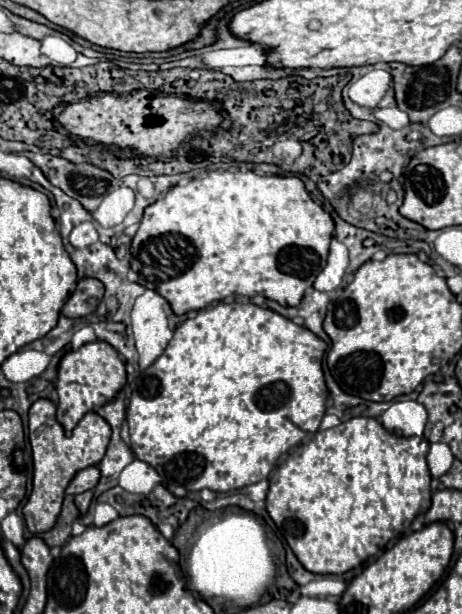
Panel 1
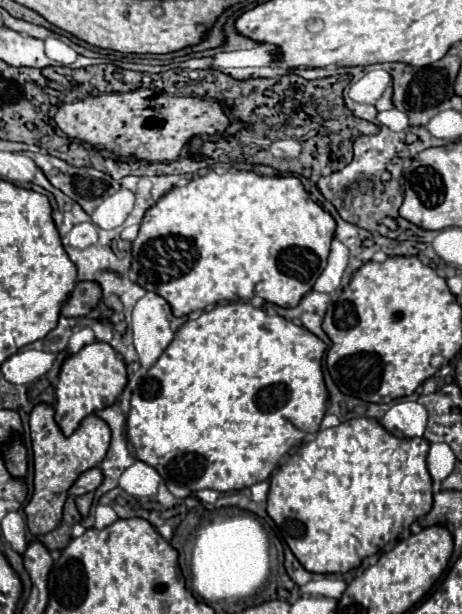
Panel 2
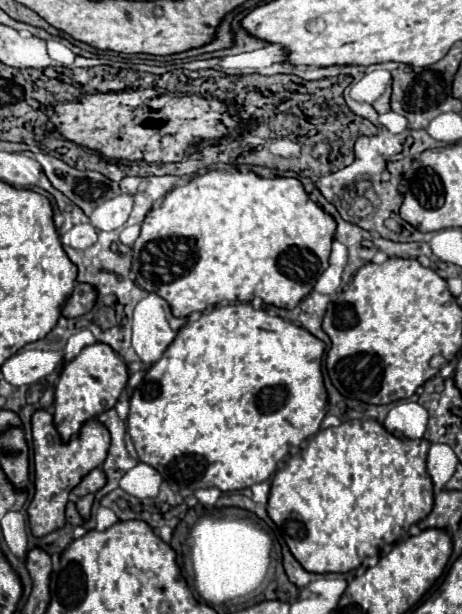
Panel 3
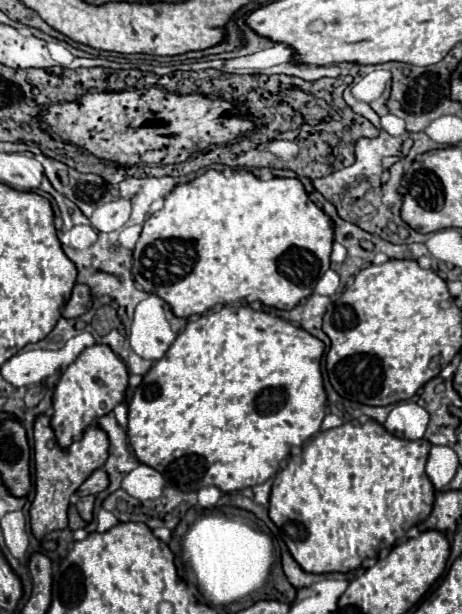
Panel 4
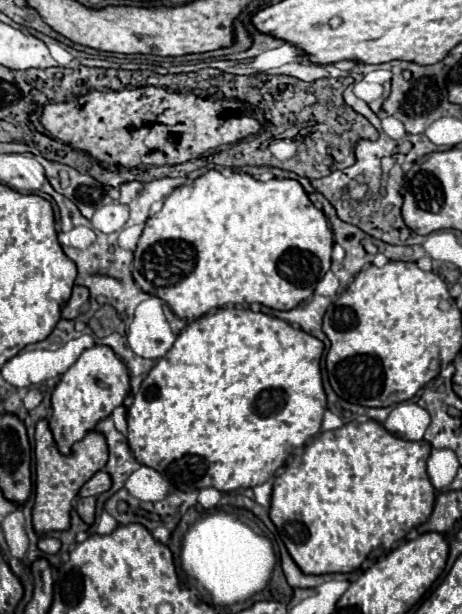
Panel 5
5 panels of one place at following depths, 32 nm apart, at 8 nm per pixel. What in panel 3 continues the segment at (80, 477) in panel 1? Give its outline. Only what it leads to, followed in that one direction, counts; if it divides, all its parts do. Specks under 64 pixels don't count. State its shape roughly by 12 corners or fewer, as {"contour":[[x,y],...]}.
{"contour":[[96,468],[74,488],[76,496],[104,486],[104,470]]}

